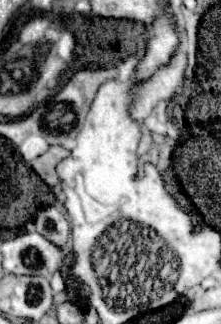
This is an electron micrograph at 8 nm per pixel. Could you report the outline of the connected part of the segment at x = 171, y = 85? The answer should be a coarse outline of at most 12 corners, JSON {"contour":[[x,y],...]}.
{"contour":[[187,59],[139,85],[131,117],[141,123],[157,103],[181,94]]}

